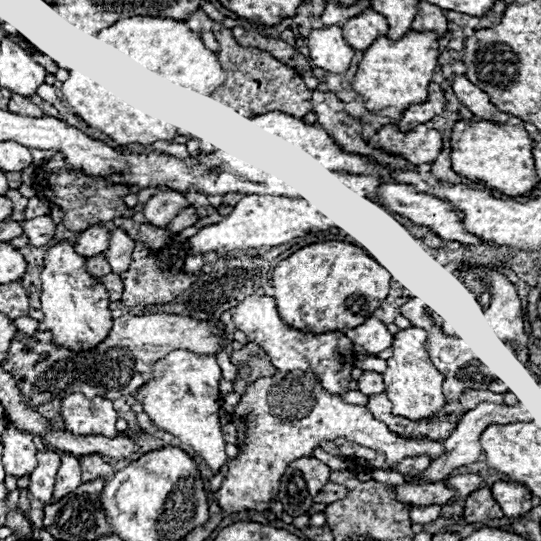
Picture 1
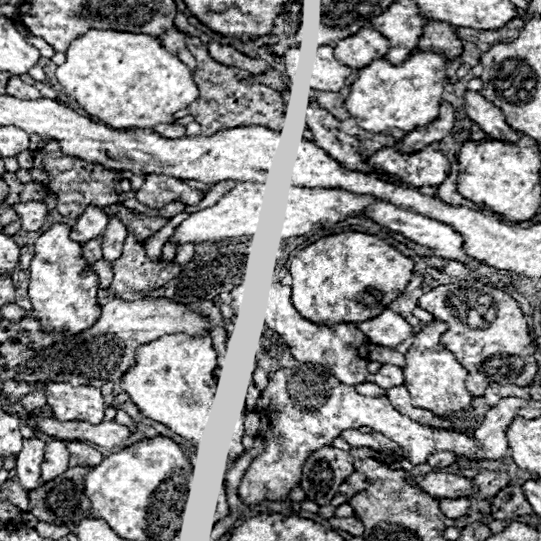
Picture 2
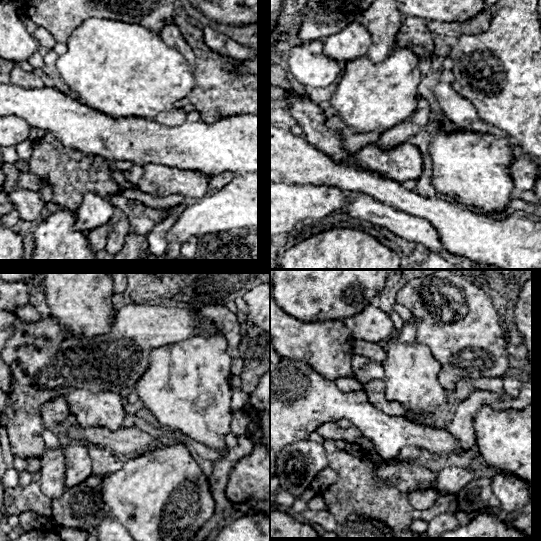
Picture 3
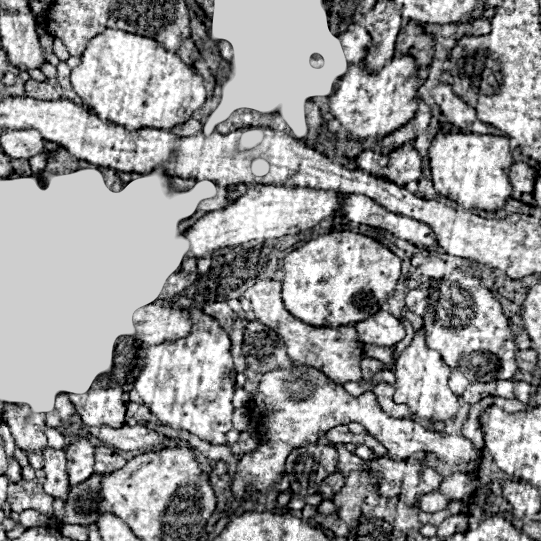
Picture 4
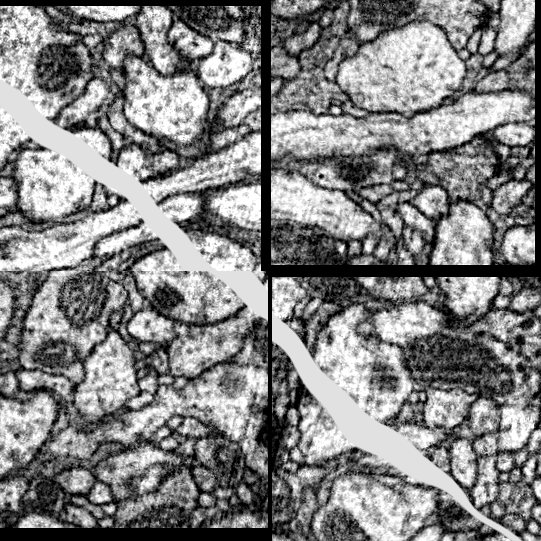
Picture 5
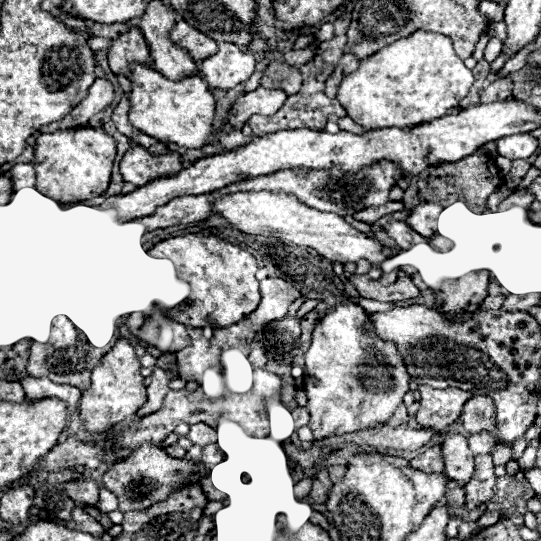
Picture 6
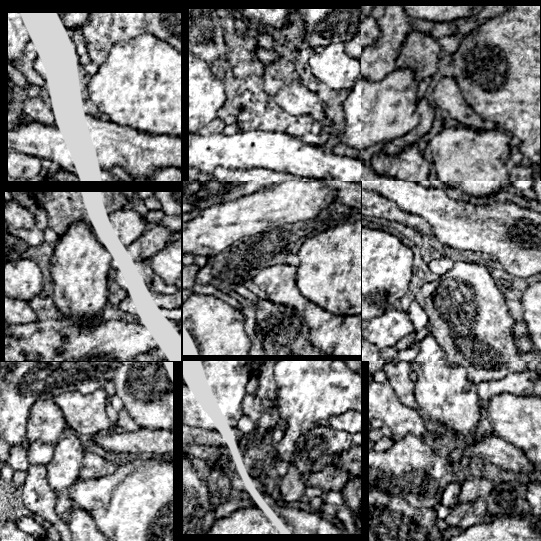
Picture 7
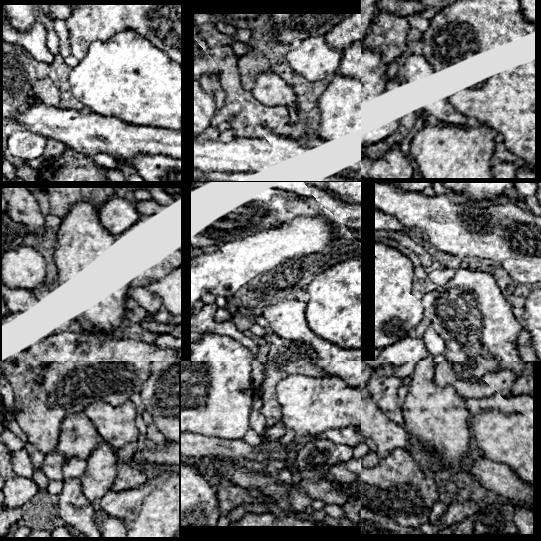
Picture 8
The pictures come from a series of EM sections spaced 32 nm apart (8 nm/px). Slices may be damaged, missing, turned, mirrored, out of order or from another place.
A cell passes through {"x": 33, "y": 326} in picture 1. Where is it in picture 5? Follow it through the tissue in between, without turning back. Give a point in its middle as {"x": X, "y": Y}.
{"x": 529, "y": 298}

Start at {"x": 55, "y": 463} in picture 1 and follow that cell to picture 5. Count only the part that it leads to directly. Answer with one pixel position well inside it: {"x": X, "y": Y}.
{"x": 485, "y": 490}

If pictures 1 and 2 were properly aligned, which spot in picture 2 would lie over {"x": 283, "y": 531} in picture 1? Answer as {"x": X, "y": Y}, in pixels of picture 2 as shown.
{"x": 307, "y": 521}

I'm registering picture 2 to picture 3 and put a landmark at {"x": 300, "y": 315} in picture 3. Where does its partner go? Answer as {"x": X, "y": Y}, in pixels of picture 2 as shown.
{"x": 316, "y": 320}

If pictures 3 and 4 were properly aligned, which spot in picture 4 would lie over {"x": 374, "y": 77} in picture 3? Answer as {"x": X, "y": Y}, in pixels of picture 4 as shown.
{"x": 375, "y": 80}

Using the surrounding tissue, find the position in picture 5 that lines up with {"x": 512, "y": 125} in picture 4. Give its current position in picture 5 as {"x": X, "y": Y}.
{"x": 11, "y": 140}

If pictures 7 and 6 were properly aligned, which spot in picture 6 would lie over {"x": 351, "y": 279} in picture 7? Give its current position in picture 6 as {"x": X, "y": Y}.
{"x": 205, "y": 292}

